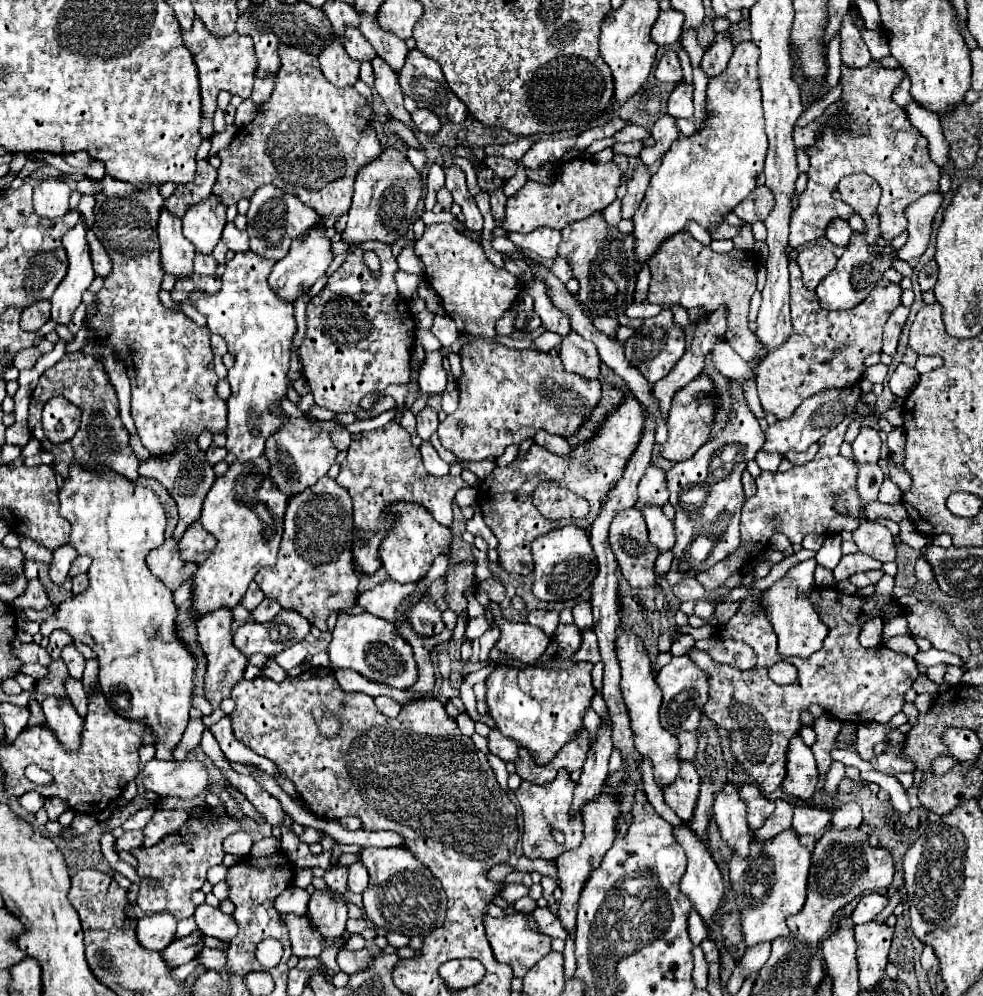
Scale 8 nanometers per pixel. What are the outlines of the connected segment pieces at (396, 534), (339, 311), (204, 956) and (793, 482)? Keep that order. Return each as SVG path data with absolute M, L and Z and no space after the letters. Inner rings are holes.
M391 504L389 510L397 512L399 520L395 522L395 528L389 532L389 536L379 548L383 568L391 580L399 584L415 584L425 578L437 556L451 558L451 532L449 528L437 524L437 520L433 520L433 516L429 516L417 504Z
M361 244L349 252L325 288L307 304L307 338L299 348L299 360L317 406L331 412L353 412L357 420L379 416L397 406L391 396L383 396L371 412L359 408L359 400L365 394L409 382L415 322L407 302L397 292L395 270L397 260L389 244ZM367 250L379 256L381 278L373 278L371 270L363 264Z
M201 948L195 956L199 960L201 966L211 968L211 970L223 970L225 966L225 954L221 950L213 950L213 948Z
M849 414L837 428L829 430L819 440L817 456L803 464L793 466L789 472L761 472L757 476L757 492L743 504L741 512L741 544L737 552L727 556L727 560L717 562L709 570L697 576L697 582L707 590L719 590L723 582L741 570L749 558L761 554L771 540L771 534L779 532L789 538L791 544L799 544L807 534L839 534L842 531L853 532L859 526L857 519L847 515L838 514L835 510L835 496L841 491L854 489L857 486L857 464L849 458L839 454L839 446L843 442L847 424L853 420Z

